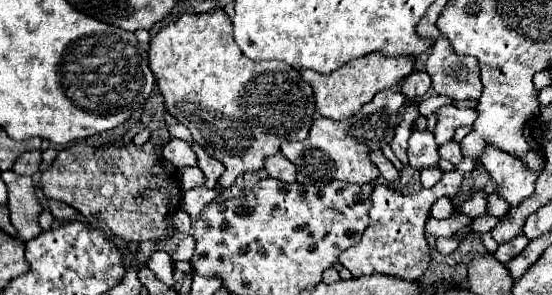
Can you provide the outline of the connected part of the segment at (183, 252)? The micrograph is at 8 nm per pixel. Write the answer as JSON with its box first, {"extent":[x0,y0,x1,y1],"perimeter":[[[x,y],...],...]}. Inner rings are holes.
{"extent":[174,234,194,262],"perimeter":[[[188,234],[182,242],[180,242],[180,246],[178,246],[178,250],[174,252],[174,260],[178,262],[178,260],[190,260],[192,258],[192,254],[194,254],[194,238]]]}

